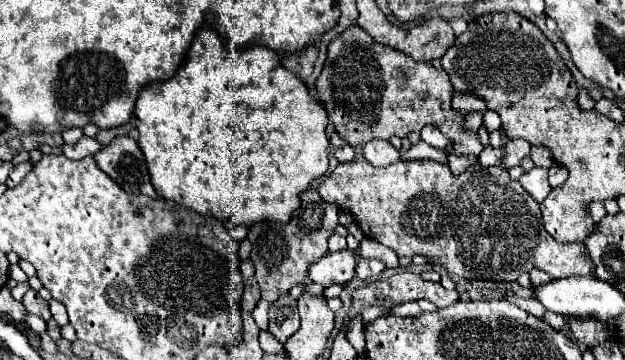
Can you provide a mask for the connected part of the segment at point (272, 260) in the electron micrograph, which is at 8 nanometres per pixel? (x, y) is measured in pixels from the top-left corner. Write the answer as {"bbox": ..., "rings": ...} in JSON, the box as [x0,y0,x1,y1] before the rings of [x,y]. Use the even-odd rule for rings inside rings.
{"bbox":[248,189,338,331],"rings":[[[308,189],[300,195],[300,207],[292,213],[288,223],[282,221],[260,221],[248,229],[248,239],[252,243],[252,263],[256,269],[256,281],[262,291],[258,307],[252,311],[256,325],[266,331],[268,305],[272,305],[280,295],[288,293],[294,285],[304,283],[308,277],[308,267],[316,263],[328,251],[328,239],[338,223],[338,205],[328,203],[320,197],[316,189]]]}

